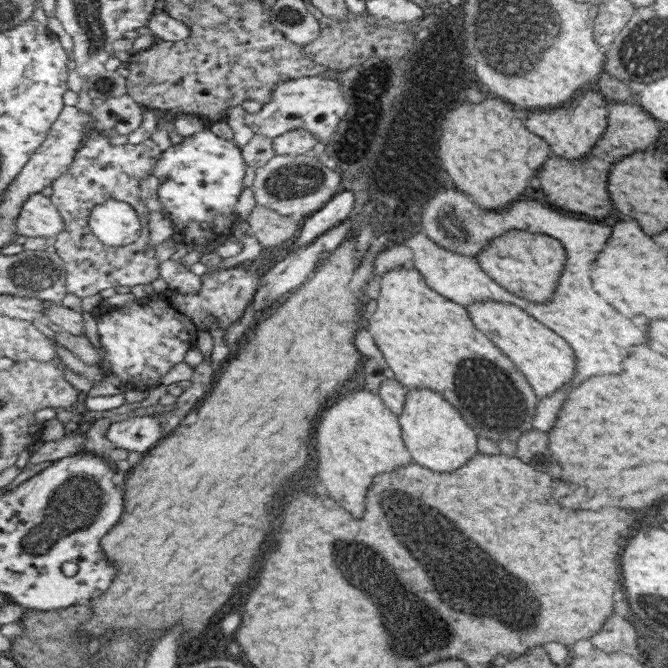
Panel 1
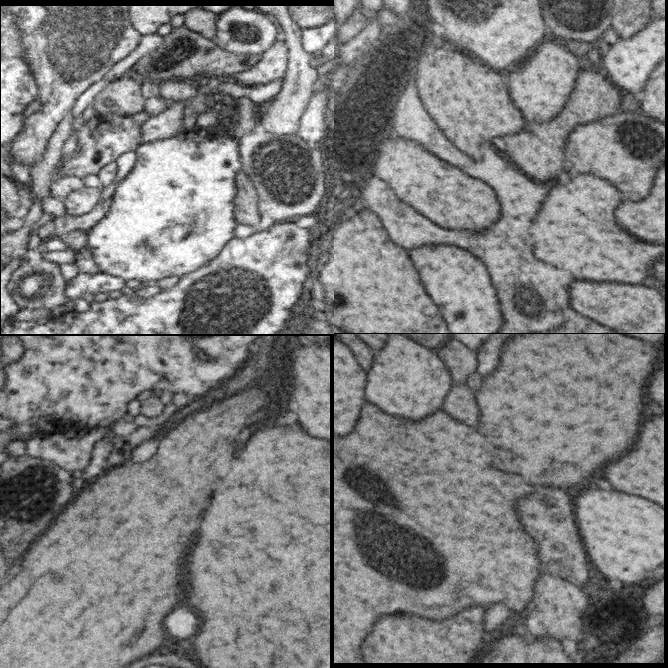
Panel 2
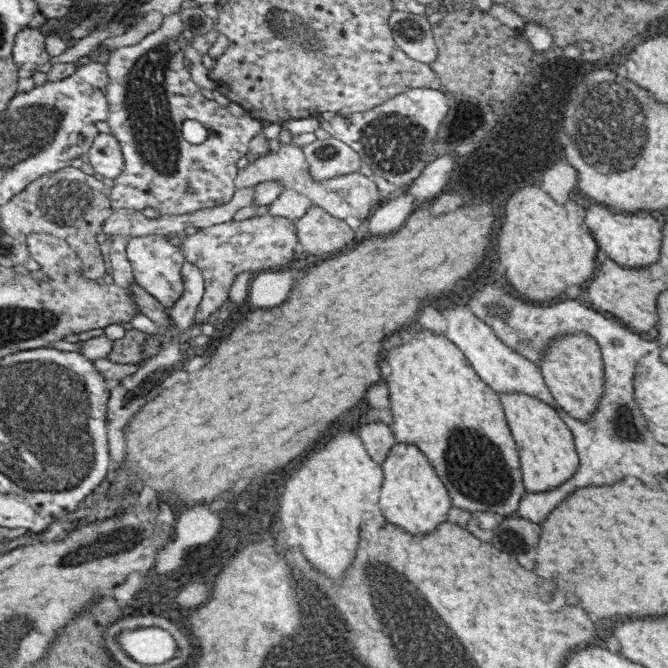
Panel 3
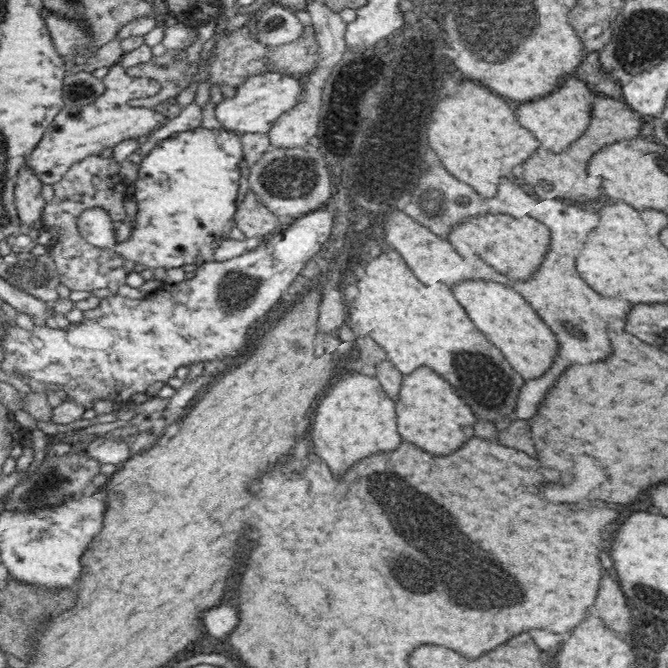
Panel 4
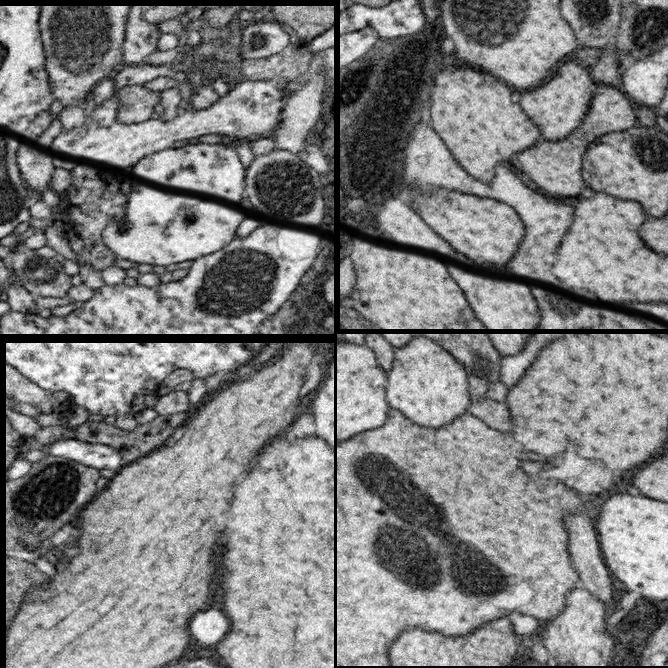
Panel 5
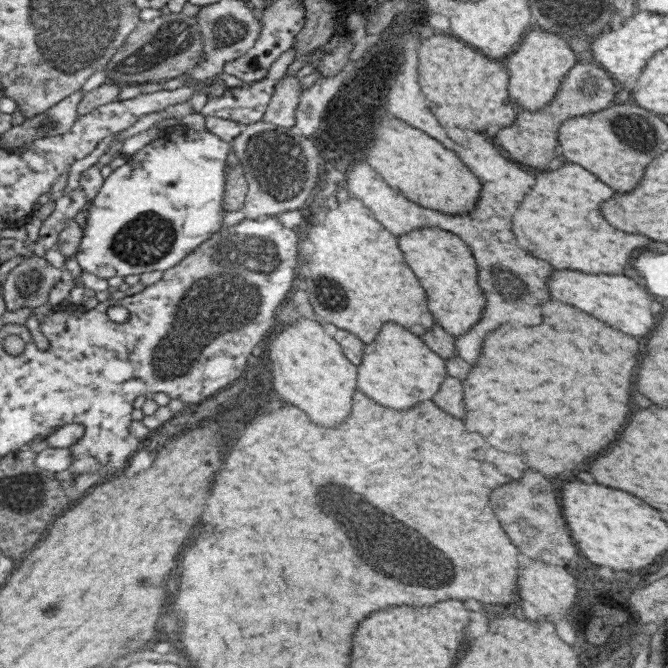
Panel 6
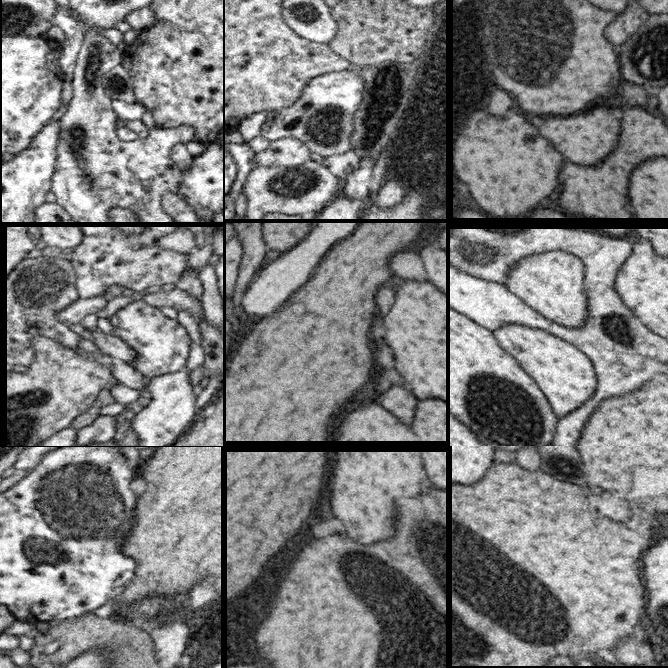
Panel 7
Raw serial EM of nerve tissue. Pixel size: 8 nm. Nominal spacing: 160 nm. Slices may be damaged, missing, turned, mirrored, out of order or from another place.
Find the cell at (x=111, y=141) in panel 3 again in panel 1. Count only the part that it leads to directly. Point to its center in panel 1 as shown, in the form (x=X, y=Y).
(x=40, y=218)

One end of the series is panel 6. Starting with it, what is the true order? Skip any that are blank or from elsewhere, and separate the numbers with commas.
6, 2, 5, 4, 1, 7, 3

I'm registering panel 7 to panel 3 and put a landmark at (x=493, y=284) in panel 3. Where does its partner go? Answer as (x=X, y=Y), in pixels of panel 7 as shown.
(x=474, y=243)

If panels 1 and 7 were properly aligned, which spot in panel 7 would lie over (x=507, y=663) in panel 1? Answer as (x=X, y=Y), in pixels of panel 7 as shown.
(x=514, y=660)

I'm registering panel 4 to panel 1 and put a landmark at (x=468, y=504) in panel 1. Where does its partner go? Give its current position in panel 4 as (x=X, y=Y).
(x=473, y=501)

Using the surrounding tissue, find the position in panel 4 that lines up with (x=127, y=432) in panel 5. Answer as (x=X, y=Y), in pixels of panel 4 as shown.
(x=113, y=435)

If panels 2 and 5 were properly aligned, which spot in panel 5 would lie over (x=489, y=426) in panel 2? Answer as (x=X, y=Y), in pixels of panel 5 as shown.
(x=499, y=417)

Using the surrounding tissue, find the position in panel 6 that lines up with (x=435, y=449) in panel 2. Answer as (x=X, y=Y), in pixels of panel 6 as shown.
(x=439, y=454)

